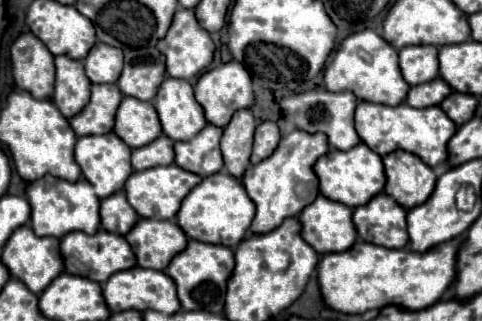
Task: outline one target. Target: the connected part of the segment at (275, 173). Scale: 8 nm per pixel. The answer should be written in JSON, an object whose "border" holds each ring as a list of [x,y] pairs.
{"border":[[[294,130],[286,138],[280,140],[278,148],[272,156],[258,162],[256,166],[250,166],[244,172],[242,184],[256,204],[256,216],[250,226],[252,234],[266,234],[278,228],[286,218],[298,216],[304,206],[314,202],[314,198],[320,194],[318,190],[318,178],[312,170],[314,162],[328,152],[328,142],[324,134],[308,134],[302,130]]]}

